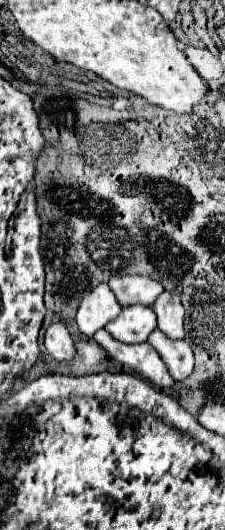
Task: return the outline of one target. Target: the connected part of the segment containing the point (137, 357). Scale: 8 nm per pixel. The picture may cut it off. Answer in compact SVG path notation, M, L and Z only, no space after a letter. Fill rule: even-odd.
M100 329L94 335L94 339L98 341L98 345L102 345L110 353L112 359L116 359L122 365L128 365L130 369L134 369L138 375L152 381L154 385L168 389L174 383L166 363L162 361L162 357L158 355L158 351L154 351L150 343L124 345L122 341L116 341L106 329Z

